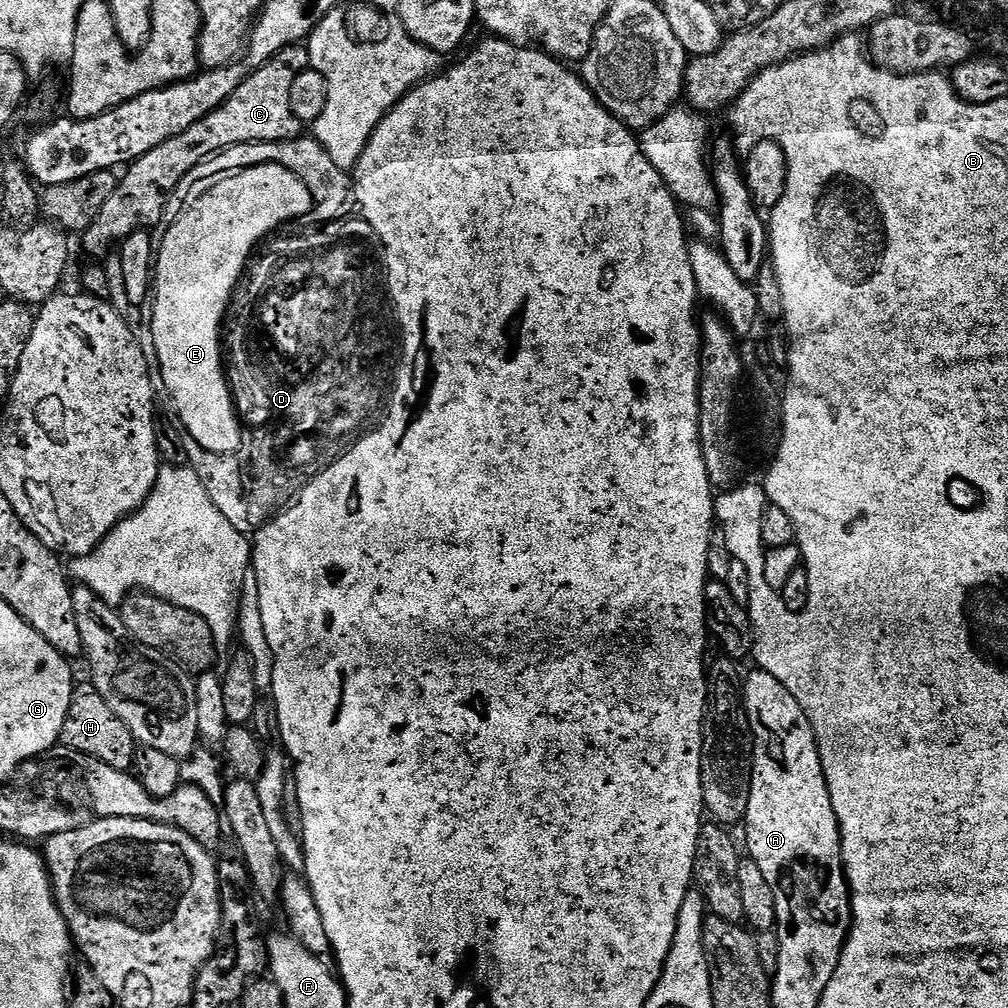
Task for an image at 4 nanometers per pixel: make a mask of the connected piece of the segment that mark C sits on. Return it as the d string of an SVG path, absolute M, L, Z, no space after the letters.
M307 47L282 49L270 62L252 71L221 108L206 114L202 122L194 122L190 130L182 130L182 134L170 138L170 142L154 146L150 154L142 154L142 158L127 165L125 172L128 173L117 179L114 194L110 194L106 206L98 210L92 225L82 233L85 250L92 258L104 258L111 244L119 245L124 237L135 232L155 229L155 224L163 221L168 200L173 190L180 187L182 178L186 178L194 166L221 150L239 144L295 140L301 135L302 123L290 108L290 89L294 78L309 68Z

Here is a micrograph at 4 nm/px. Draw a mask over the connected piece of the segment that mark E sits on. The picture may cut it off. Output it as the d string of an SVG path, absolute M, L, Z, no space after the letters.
M277 164L260 165L226 176L207 189L196 202L196 208L189 212L187 209L176 217L173 224L167 225L168 233L165 234L164 241L159 241L158 244L154 261L154 299L151 301L152 348L160 363L164 388L172 395L172 404L180 415L178 425L184 437L191 438L204 454L226 458L236 450L238 432L240 436L244 436L238 414L236 422L232 418L224 382L218 370L216 352L216 328L220 312L224 312L224 300L228 300L228 288L232 288L232 280L236 280L236 272L240 272L240 260L244 260L248 244L258 239L265 232L264 228L272 228L276 220L284 220L284 216L296 216L296 212L311 213L313 206L310 190L306 190L306 186L302 186L300 179L290 174L290 170Z

